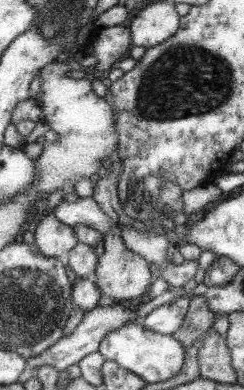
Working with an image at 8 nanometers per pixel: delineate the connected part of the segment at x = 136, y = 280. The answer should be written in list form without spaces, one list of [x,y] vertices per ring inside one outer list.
[[[115,227],[115,230],[104,234],[104,251],[98,259],[96,285],[105,297],[115,301],[131,300],[143,296],[149,286],[151,286],[151,267],[150,261],[145,260],[139,253],[131,251],[122,239],[122,229]]]

